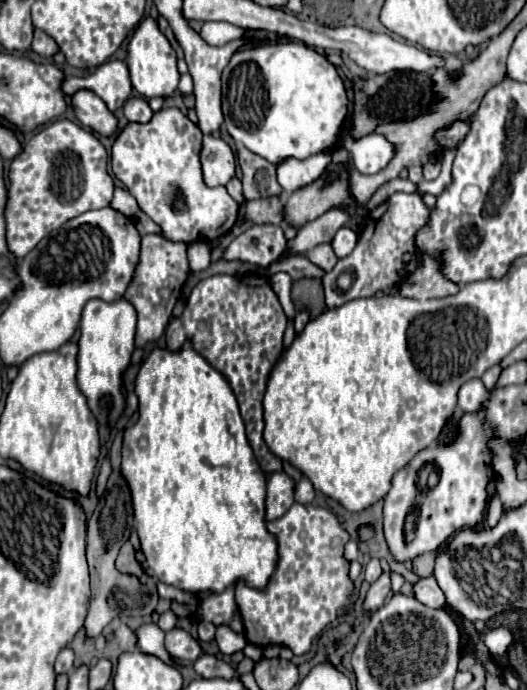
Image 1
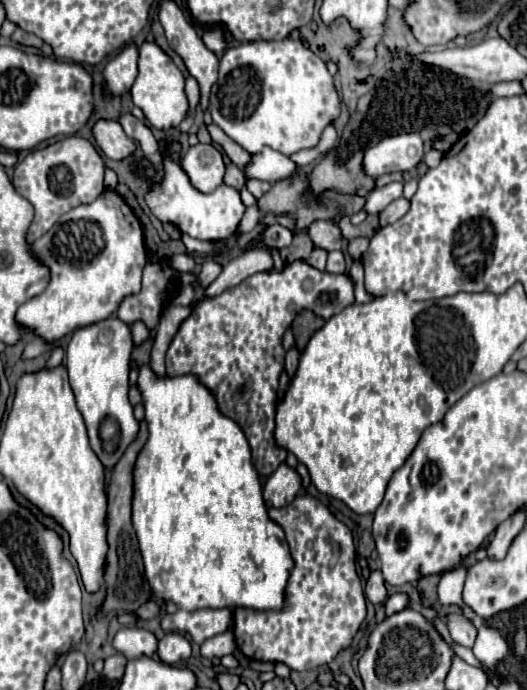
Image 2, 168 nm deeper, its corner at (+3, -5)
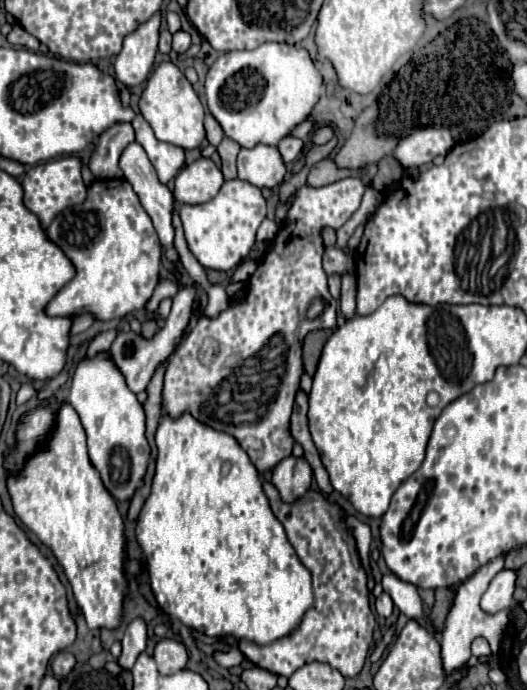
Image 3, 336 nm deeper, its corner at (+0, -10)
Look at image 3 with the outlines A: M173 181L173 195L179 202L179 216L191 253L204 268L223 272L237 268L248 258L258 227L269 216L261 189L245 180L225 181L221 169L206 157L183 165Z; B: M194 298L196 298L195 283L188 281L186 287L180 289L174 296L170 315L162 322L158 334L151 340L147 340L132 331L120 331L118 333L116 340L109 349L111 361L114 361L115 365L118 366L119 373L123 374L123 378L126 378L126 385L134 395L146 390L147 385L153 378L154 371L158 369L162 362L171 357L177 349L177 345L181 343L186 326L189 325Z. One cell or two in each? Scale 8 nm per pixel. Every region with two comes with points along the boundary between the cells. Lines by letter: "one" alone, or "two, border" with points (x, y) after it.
A: two, border (225, 181), (210, 200), (201, 203), (185, 202), (179, 204)
B: one

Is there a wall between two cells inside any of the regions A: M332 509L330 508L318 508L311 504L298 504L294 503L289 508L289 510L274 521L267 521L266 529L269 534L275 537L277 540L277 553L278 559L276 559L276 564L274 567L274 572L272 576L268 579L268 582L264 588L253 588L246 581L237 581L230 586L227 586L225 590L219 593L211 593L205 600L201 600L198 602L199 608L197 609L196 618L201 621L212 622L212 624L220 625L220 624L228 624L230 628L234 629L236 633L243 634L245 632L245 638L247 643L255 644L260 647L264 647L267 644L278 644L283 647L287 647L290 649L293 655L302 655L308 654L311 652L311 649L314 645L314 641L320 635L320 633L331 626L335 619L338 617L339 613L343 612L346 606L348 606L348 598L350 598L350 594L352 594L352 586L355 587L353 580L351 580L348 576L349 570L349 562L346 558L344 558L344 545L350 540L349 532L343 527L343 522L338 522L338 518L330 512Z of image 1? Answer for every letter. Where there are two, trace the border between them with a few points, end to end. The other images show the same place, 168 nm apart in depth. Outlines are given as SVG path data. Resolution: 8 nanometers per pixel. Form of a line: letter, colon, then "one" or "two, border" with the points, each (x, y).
A: two, border (236, 582), (234, 600), (245, 631)

